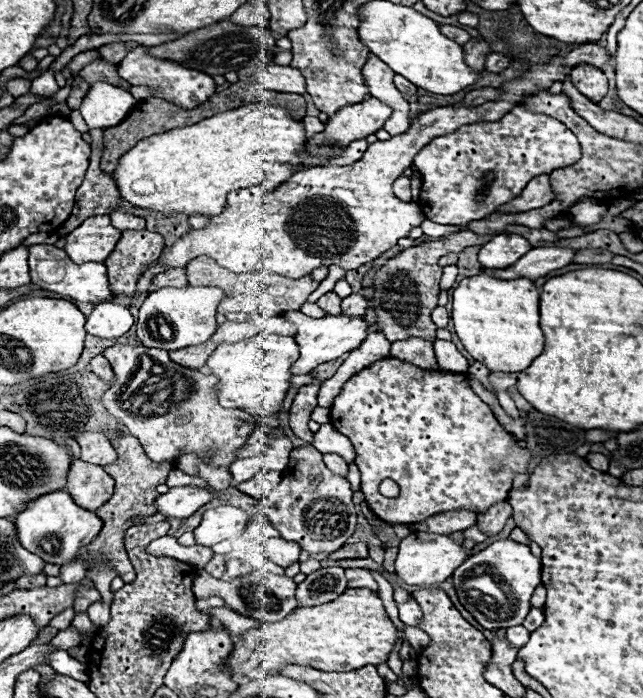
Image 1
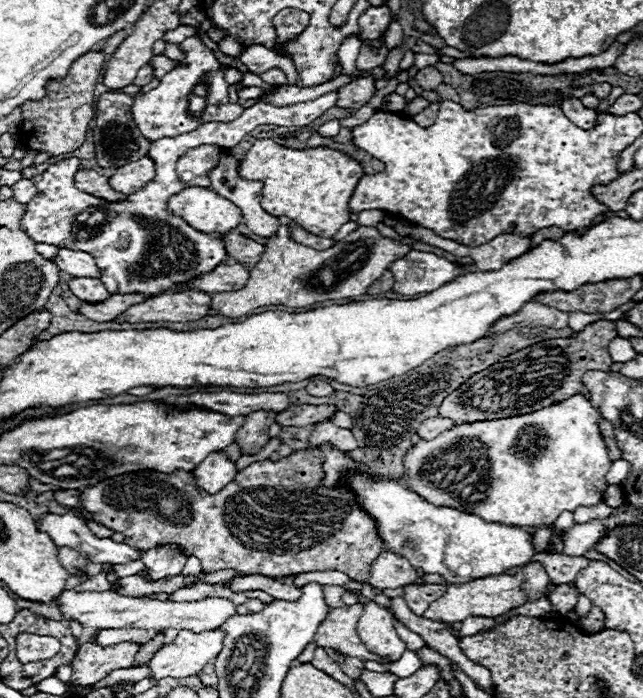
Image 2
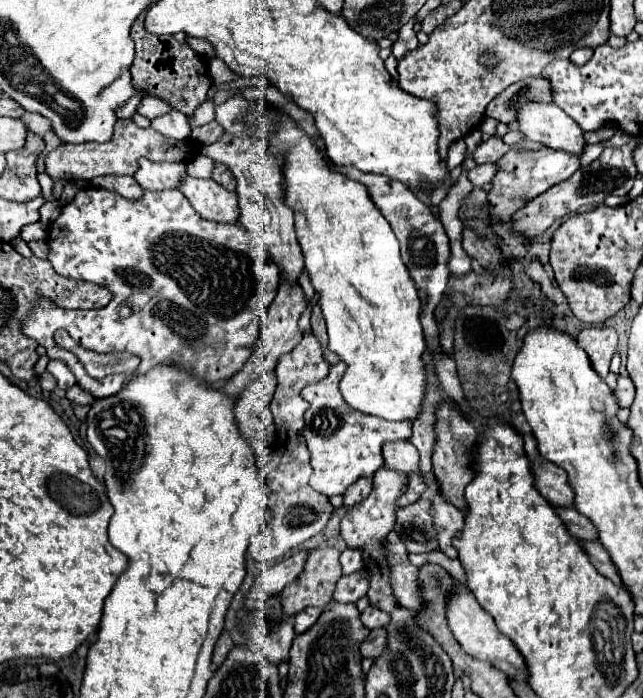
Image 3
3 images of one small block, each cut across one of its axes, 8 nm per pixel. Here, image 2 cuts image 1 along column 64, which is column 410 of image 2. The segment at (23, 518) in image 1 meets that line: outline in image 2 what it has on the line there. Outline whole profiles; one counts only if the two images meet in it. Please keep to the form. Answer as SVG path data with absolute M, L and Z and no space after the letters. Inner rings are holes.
M328 444L320 448L320 452L324 456L324 484L334 486L346 480L354 488L358 504L378 522L384 550L404 556L414 568L420 568L428 574L440 574L450 584L464 584L488 574L502 574L508 568L522 566L534 554L538 554L532 534L528 534L524 528L484 522L468 512L448 506L434 506L398 482L388 478L372 480L370 468L350 460L344 456L344 452L338 452ZM354 470L360 470L360 474L352 474Z

